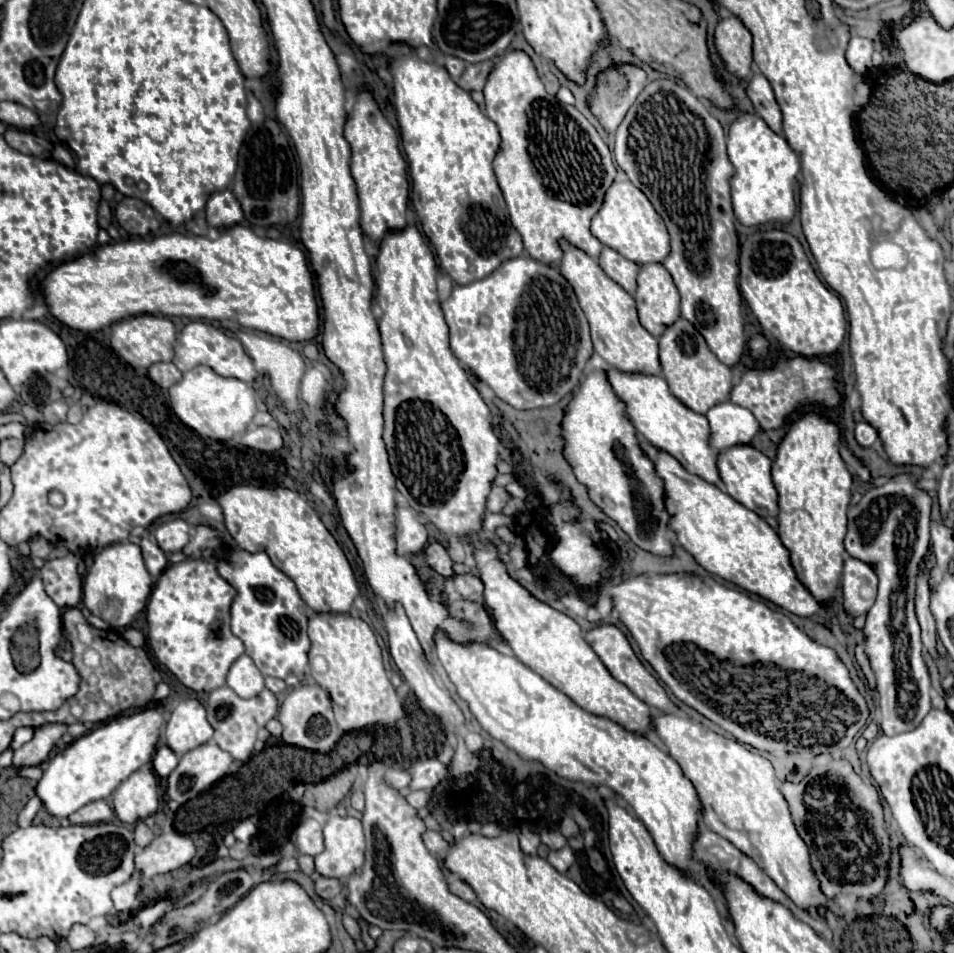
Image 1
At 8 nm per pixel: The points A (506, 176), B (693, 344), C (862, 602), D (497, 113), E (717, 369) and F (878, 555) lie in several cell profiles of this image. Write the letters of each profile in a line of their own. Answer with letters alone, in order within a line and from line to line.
A D
B E
C
F

